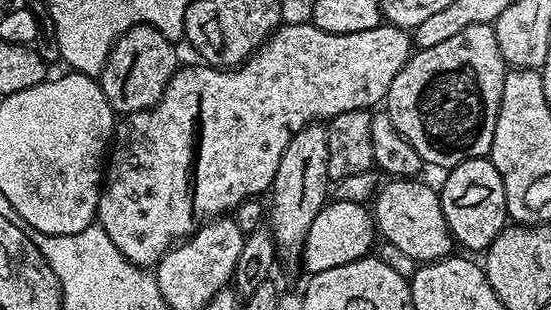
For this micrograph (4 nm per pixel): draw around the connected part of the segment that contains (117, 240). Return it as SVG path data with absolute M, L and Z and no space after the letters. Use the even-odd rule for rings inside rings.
M286 21L279 26L277 31L272 32L269 39L240 67L223 69L209 65L179 66L170 78L170 83L164 89L156 106L117 120L112 150L108 155L108 166L104 171L104 186L98 197L97 223L104 229L104 233L108 233L108 237L112 237L112 245L116 245L116 249L120 249L120 253L124 253L128 261L132 261L137 267L153 268L161 261L162 254L170 250L175 241L181 241L187 235L193 235L201 224L233 212L244 200L261 196L261 191L269 192L276 177L276 169L280 169L280 157L284 157L284 149L288 149L288 141L292 141L297 131L315 121L329 121L335 115L345 111L365 111L377 108L374 106L377 103L379 106L385 100L388 89L396 78L396 73L400 73L400 69L409 61L411 54L411 36L401 27L383 25L376 29L368 29L364 33L337 35L336 33L324 33L316 29L309 21L303 21L303 23Z

